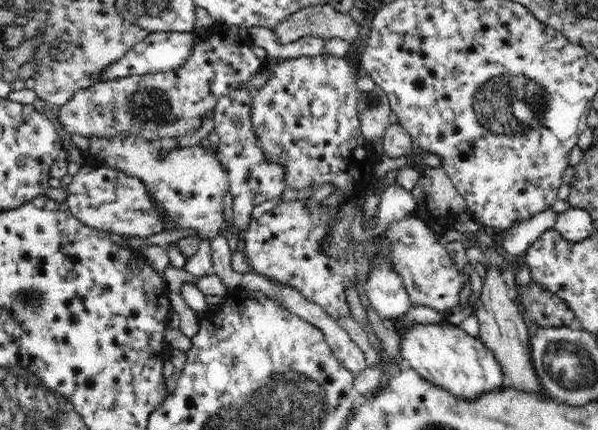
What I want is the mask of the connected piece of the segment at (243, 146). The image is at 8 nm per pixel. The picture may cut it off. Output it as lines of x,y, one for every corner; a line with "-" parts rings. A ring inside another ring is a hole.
240,87
227,97
220,97
214,108
214,126
219,134
220,161
227,166
233,224
244,230
251,223
252,210
258,204
279,197
286,190
286,171
280,163
268,161
252,129
252,91

